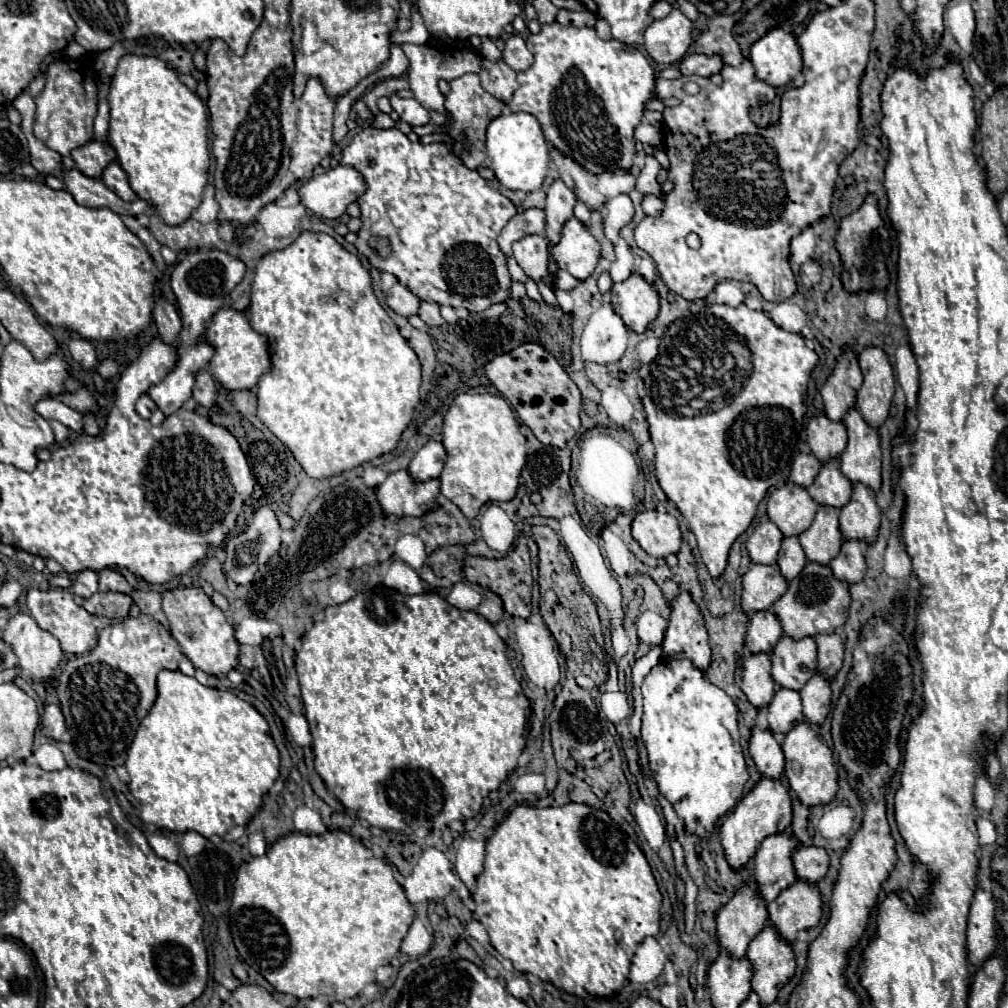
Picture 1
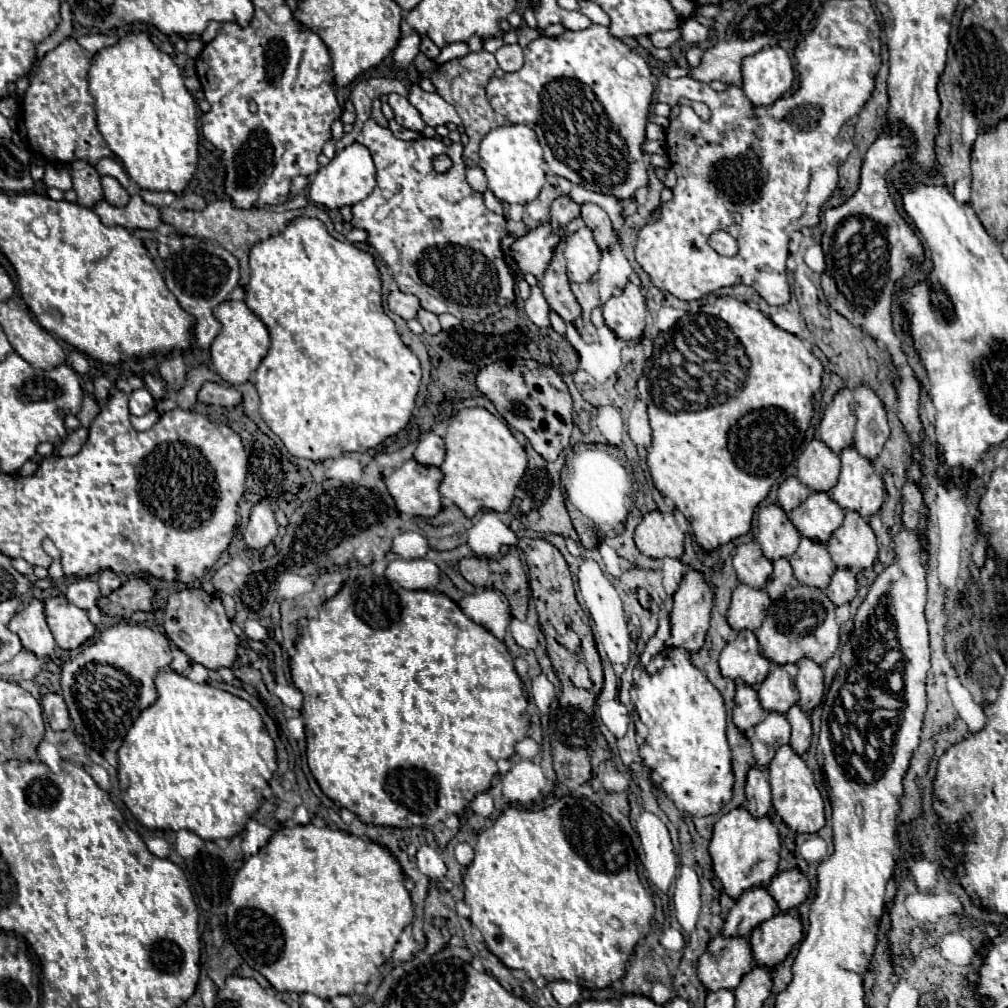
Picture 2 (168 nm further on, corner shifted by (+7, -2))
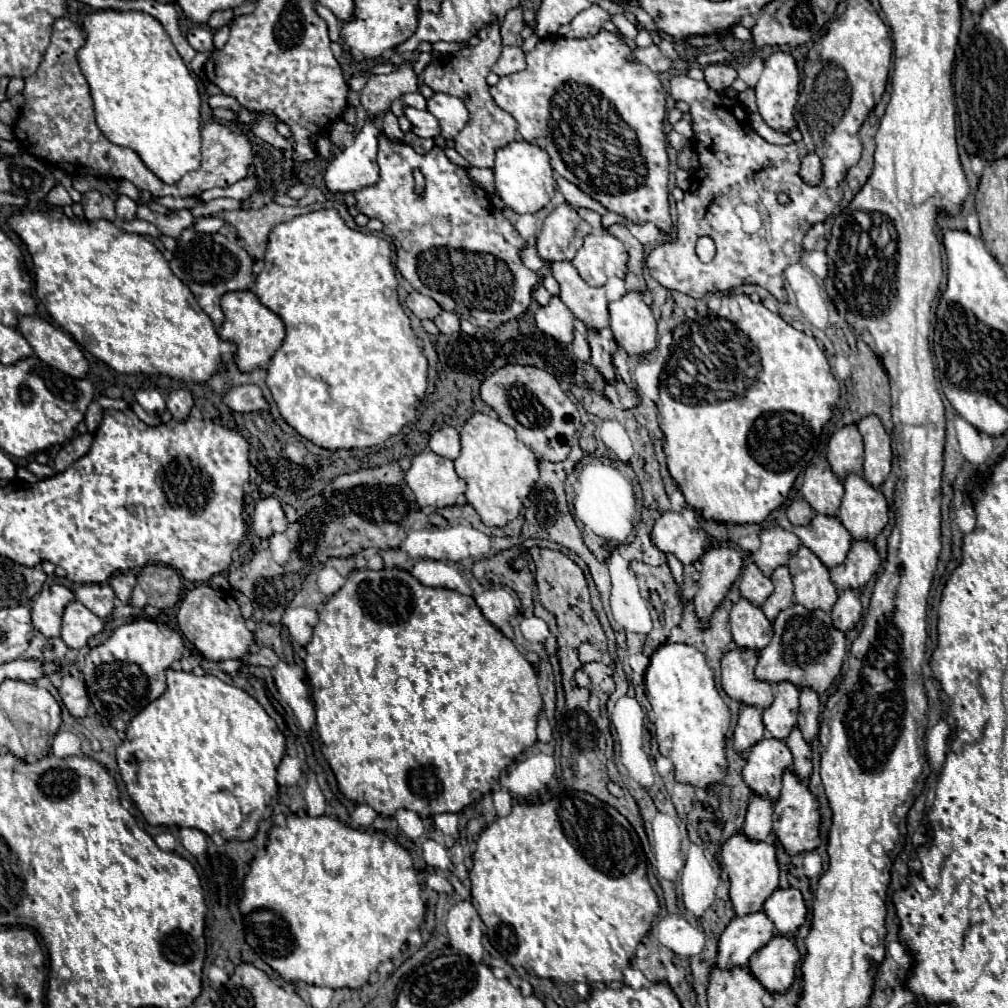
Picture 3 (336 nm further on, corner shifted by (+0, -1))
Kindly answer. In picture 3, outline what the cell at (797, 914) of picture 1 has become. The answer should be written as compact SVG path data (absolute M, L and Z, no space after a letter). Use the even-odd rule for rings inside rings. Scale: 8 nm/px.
M775 935L751 957L749 971L769 993L785 993L793 985L797 961L799 951L795 941L791 937Z

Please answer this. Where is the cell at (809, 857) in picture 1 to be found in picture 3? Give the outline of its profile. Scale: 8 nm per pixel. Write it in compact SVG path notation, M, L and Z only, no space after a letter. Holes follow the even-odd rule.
M777 889L763 905L763 913L773 921L779 935L795 935L805 923L807 907L797 889Z

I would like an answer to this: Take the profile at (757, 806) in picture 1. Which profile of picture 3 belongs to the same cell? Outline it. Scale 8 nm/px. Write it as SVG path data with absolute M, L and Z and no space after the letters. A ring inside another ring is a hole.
M737 833L721 847L721 857L723 857L723 869L727 871L731 881L729 897L731 897L735 915L743 917L749 913L757 913L763 907L763 903L771 897L771 893L779 887L779 867L775 859L775 845L765 841L749 841L745 839L743 833Z

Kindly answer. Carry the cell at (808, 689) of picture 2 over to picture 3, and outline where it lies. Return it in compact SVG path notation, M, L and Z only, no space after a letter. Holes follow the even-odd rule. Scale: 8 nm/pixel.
M803 689L799 695L799 703L801 703L801 707L799 707L797 727L801 729L803 739L807 743L811 743L811 739L819 733L819 711L821 711L819 695L813 693L811 689Z

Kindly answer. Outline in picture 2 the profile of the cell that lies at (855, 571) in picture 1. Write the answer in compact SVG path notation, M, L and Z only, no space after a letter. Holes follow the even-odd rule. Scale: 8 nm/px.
M836 568L834 576L832 576L832 582L826 588L826 596L836 606L854 600L854 596L856 596L856 578L854 578L854 572L850 568Z

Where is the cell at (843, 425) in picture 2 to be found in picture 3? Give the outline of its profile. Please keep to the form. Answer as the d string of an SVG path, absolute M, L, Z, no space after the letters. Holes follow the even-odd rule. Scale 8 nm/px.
M847 425L833 433L827 447L827 461L831 471L843 481L851 473L863 469L863 441L855 425Z

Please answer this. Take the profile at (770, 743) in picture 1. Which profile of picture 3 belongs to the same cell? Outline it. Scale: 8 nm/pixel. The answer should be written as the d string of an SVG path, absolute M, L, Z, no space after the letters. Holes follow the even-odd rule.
M753 795L747 807L747 817L745 817L745 825L743 825L743 835L749 841L767 841L767 837L771 835L771 813L773 813L773 805L769 801L765 801L763 797Z

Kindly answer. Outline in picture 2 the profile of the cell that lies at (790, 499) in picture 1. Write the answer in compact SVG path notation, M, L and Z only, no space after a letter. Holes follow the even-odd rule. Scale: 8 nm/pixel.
M766 504L758 510L758 536L756 540L762 546L762 552L774 558L790 558L800 542L800 532L782 510L782 506Z

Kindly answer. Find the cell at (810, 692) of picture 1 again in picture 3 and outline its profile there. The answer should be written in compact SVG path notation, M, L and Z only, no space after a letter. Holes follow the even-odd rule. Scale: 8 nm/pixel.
M795 727L793 733L787 737L787 747L793 753L793 773L799 779L805 779L811 775L811 749L801 737L801 731Z

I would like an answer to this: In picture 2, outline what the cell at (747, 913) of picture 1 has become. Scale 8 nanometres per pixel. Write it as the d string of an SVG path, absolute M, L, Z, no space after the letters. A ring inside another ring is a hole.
M718 934L708 942L706 952L700 956L698 978L706 990L734 990L752 964L754 960L748 938Z

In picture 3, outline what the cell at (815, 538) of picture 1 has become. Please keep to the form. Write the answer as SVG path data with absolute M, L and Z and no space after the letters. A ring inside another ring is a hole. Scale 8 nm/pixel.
M801 545L797 553L787 559L785 565L795 585L793 603L803 605L809 611L833 609L837 601L837 591L829 581L829 569L819 561L819 557L811 549Z

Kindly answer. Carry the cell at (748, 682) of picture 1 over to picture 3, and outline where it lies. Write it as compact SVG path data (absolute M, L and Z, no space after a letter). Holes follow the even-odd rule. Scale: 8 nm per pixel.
M741 707L739 723L733 733L733 749L737 753L745 753L749 747L761 741L763 735L765 735L765 727L761 721L761 711L753 707Z

